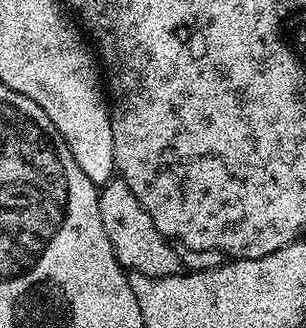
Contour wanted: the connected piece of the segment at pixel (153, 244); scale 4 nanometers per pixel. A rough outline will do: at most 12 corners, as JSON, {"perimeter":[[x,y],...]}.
{"perimeter":[[122,179],[99,189],[105,235],[124,269],[181,272],[180,250],[153,227]]}

